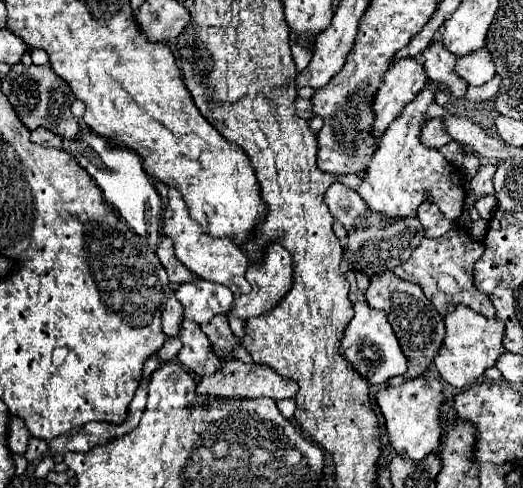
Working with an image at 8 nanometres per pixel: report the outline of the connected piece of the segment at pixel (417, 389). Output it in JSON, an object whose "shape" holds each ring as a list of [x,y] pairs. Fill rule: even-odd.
{"shape":[[[416,377],[400,387],[382,387],[376,393],[376,403],[386,419],[386,431],[396,453],[418,461],[440,447],[442,417],[444,417],[444,387],[436,377]]]}

